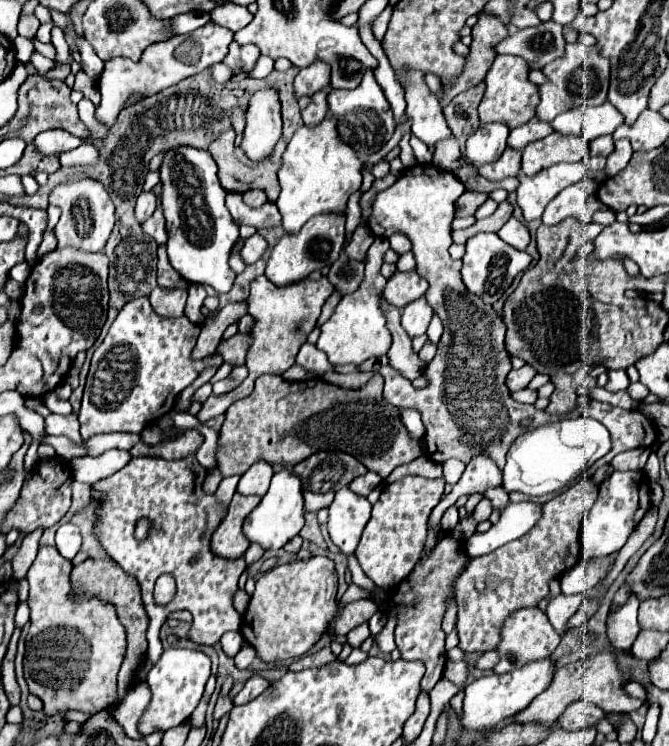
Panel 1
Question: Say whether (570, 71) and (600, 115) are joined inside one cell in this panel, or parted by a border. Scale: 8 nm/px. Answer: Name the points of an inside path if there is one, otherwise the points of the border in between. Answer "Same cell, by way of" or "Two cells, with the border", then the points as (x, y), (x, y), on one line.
Two cells, with the border (550, 123), (559, 114), (565, 113), (567, 110), (580, 108), (584, 105), (590, 107), (600, 106), (608, 101)

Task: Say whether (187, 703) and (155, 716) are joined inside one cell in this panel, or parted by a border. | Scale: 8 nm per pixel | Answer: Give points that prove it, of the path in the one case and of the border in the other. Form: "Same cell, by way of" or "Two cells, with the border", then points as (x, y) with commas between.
Same cell, by way of (167, 702)

